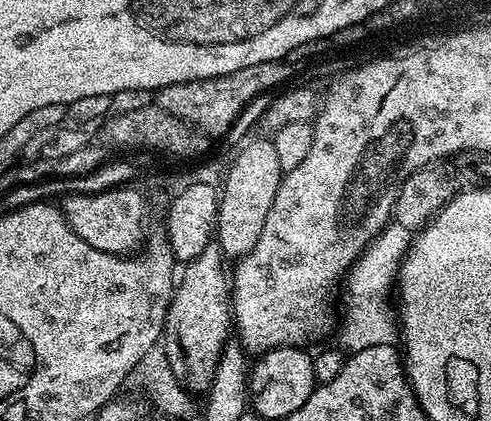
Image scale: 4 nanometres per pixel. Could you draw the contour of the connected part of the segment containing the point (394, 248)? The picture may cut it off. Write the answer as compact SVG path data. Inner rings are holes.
M390 221L382 232L375 238L370 245L367 245L365 251L358 256L358 260L350 268L350 271L344 278L344 320L340 322L339 345L349 353L356 353L360 350L366 350L369 346L380 346L394 344L398 338L398 324L392 305L392 297L396 286L396 275L401 264L401 259L405 256L413 240L413 231L401 226L399 223Z

